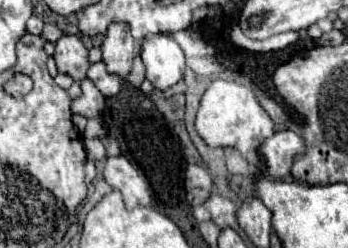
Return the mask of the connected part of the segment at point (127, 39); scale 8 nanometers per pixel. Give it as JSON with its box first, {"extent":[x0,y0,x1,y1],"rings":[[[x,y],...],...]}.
{"extent":[103,23,135,79],"rings":[[[111,23],[103,35],[103,61],[109,71],[121,75],[123,79],[129,75],[133,53],[135,53],[135,39],[131,37],[127,23]]]}

